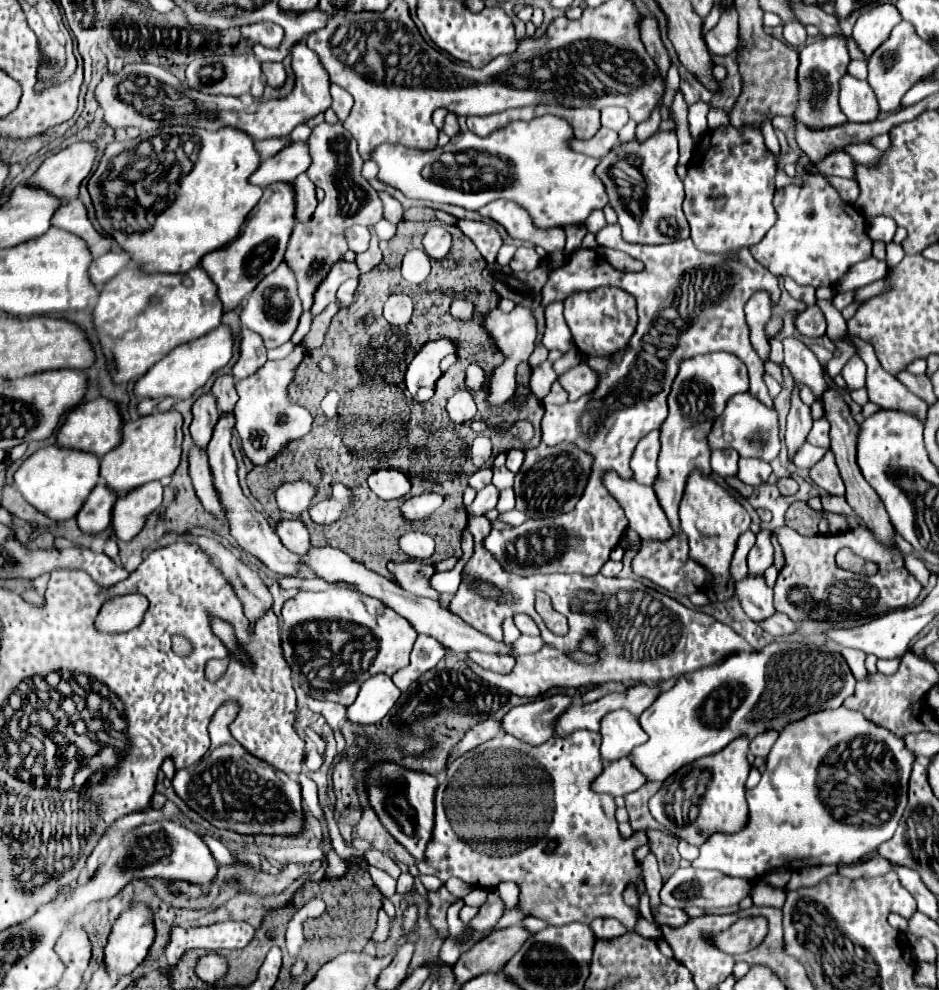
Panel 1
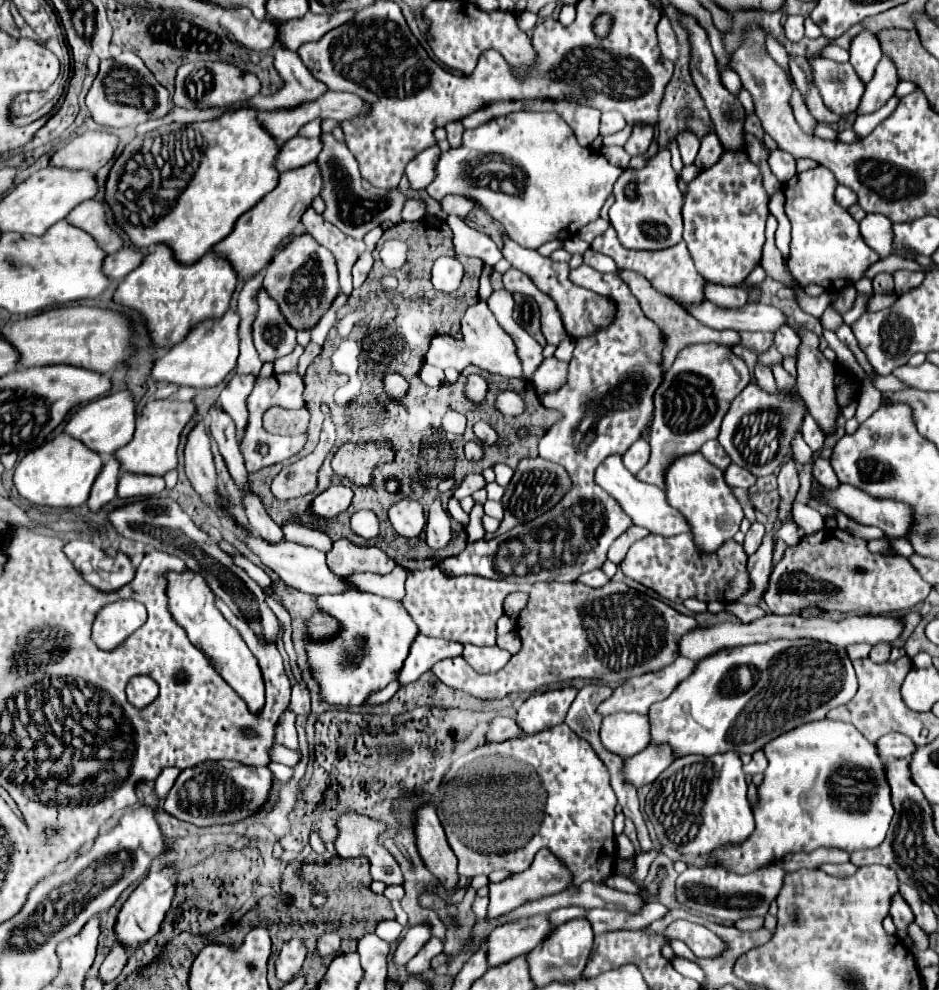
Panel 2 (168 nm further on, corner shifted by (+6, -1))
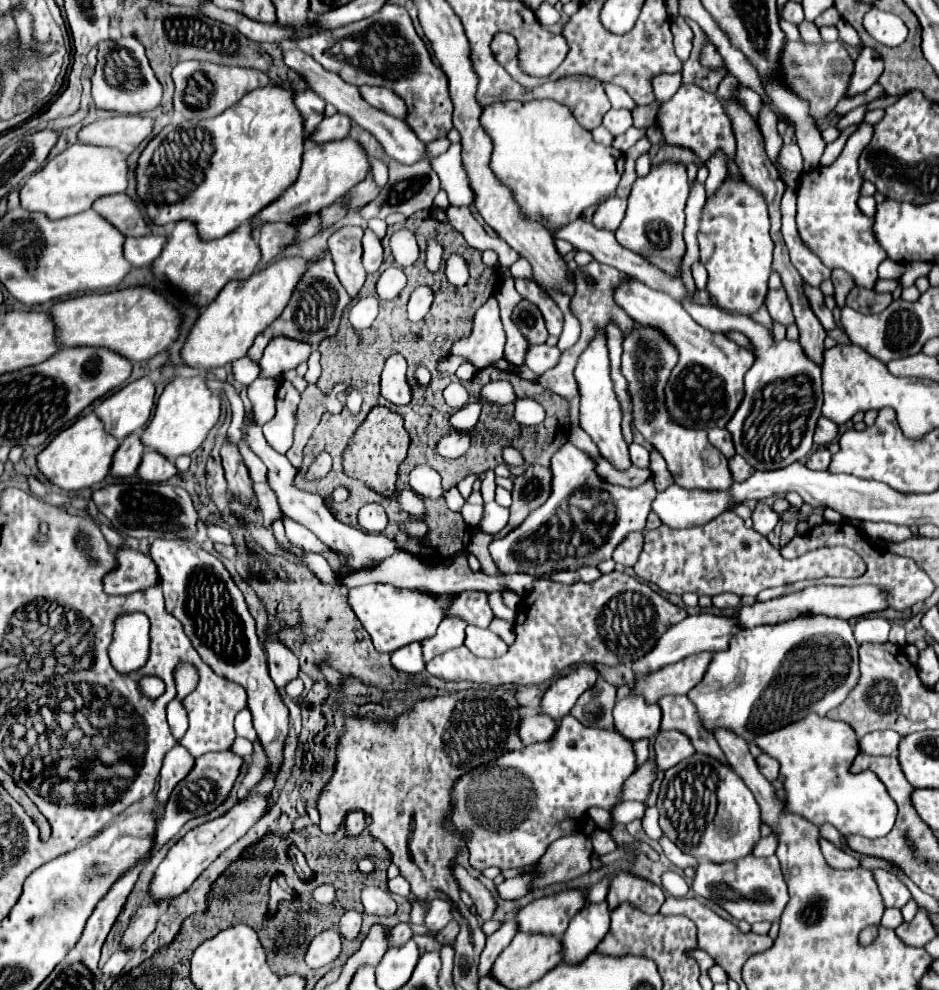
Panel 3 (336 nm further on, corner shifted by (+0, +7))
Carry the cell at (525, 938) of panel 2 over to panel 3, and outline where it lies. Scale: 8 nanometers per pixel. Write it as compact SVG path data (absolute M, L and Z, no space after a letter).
M566 889L554 895L534 899L516 915L520 931L562 937L570 919L588 903L586 889Z

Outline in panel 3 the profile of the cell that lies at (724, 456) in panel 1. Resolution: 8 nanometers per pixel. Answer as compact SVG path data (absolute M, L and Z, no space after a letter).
M710 429L708 431L710 443L720 449L728 459L734 455L734 445L732 445L732 435L726 429Z

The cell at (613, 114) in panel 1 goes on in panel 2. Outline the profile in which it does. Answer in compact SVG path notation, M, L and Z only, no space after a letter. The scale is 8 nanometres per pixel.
M610 111L602 115L600 121L600 135L612 135L616 131L620 131L626 125L626 121L622 119L622 115L618 111Z

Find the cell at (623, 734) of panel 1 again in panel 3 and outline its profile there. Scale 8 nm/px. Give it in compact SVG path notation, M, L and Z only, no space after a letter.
M628 695L614 705L614 727L630 741L654 737L660 731L660 717L660 707L646 703L642 695Z

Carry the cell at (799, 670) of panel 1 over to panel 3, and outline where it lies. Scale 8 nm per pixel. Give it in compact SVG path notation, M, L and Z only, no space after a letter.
M800 615L798 619L776 625L758 625L740 631L740 635L732 639L728 651L718 651L714 655L704 679L688 693L688 697L698 707L698 713L710 733L716 727L726 727L746 741L752 741L756 735L790 725L808 713L826 715L830 709L838 707L860 677L858 647L860 645L852 635L850 623L836 617Z

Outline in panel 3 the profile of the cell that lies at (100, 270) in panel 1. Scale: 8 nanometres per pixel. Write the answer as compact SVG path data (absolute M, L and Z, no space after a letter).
M144 235L144 237L128 237L124 243L124 257L134 267L148 267L164 249L168 241L166 235Z

